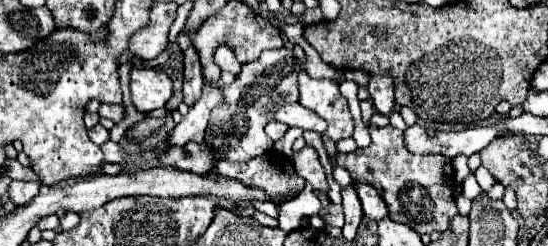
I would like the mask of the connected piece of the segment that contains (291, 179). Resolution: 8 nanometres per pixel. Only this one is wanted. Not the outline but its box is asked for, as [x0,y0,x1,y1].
[216,151,306,199]

